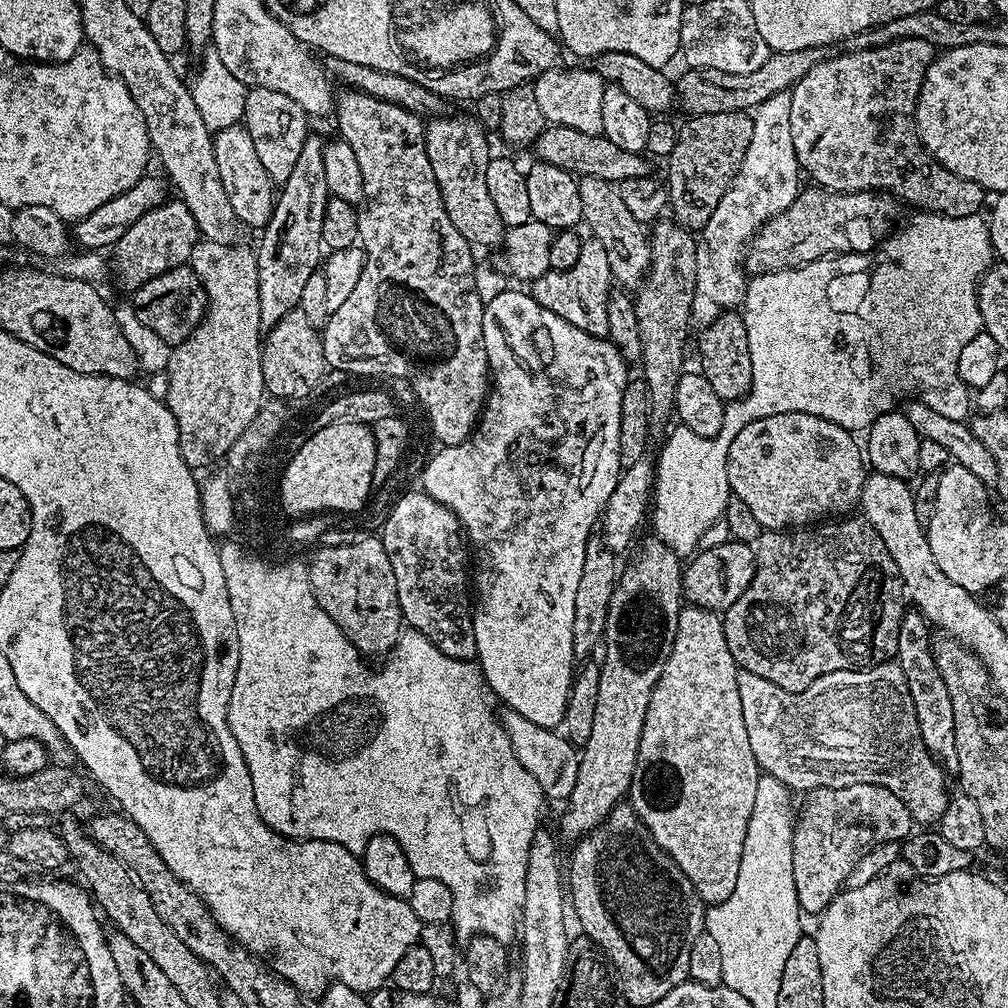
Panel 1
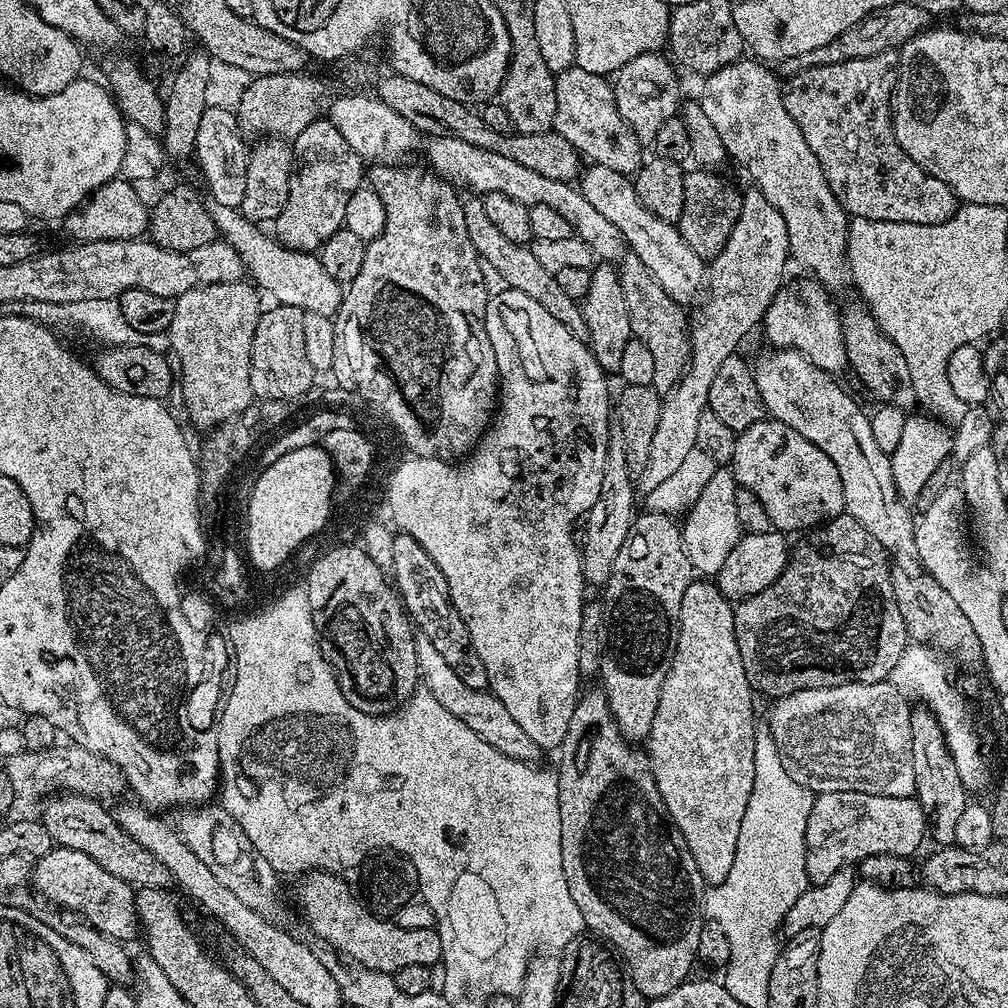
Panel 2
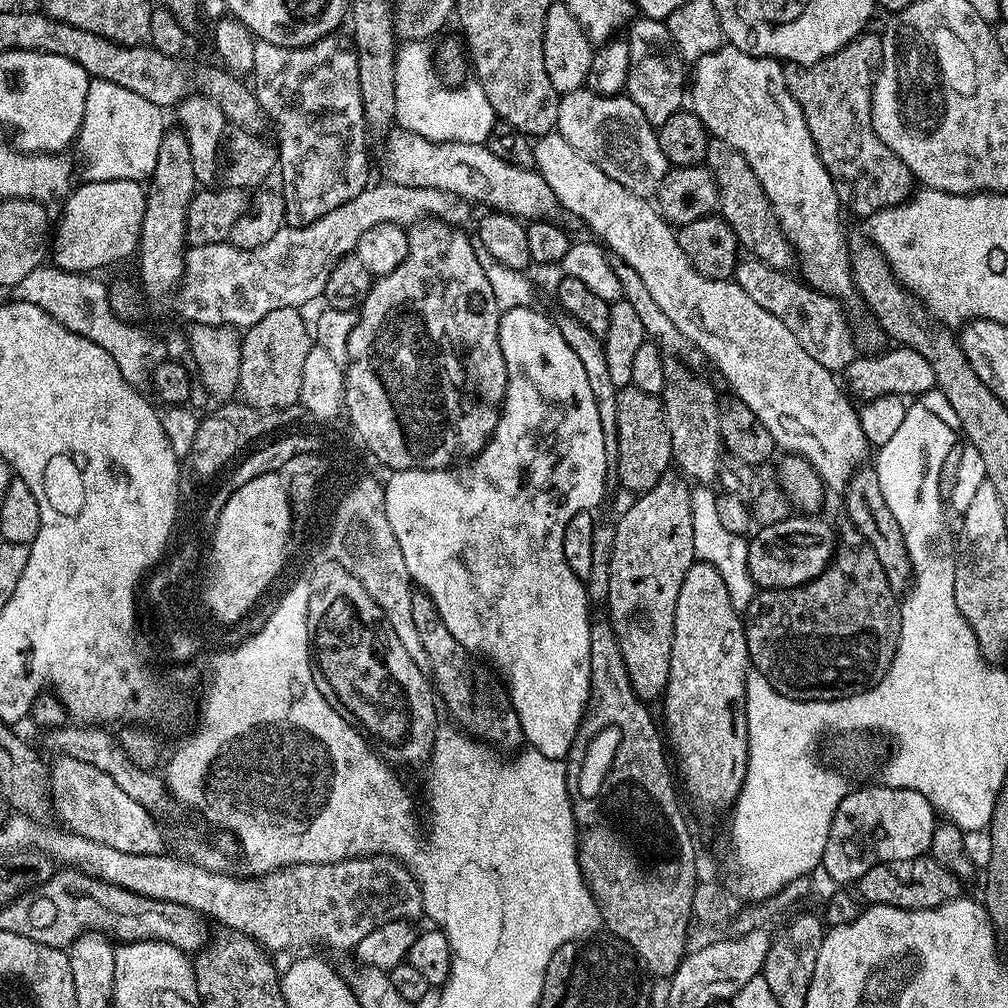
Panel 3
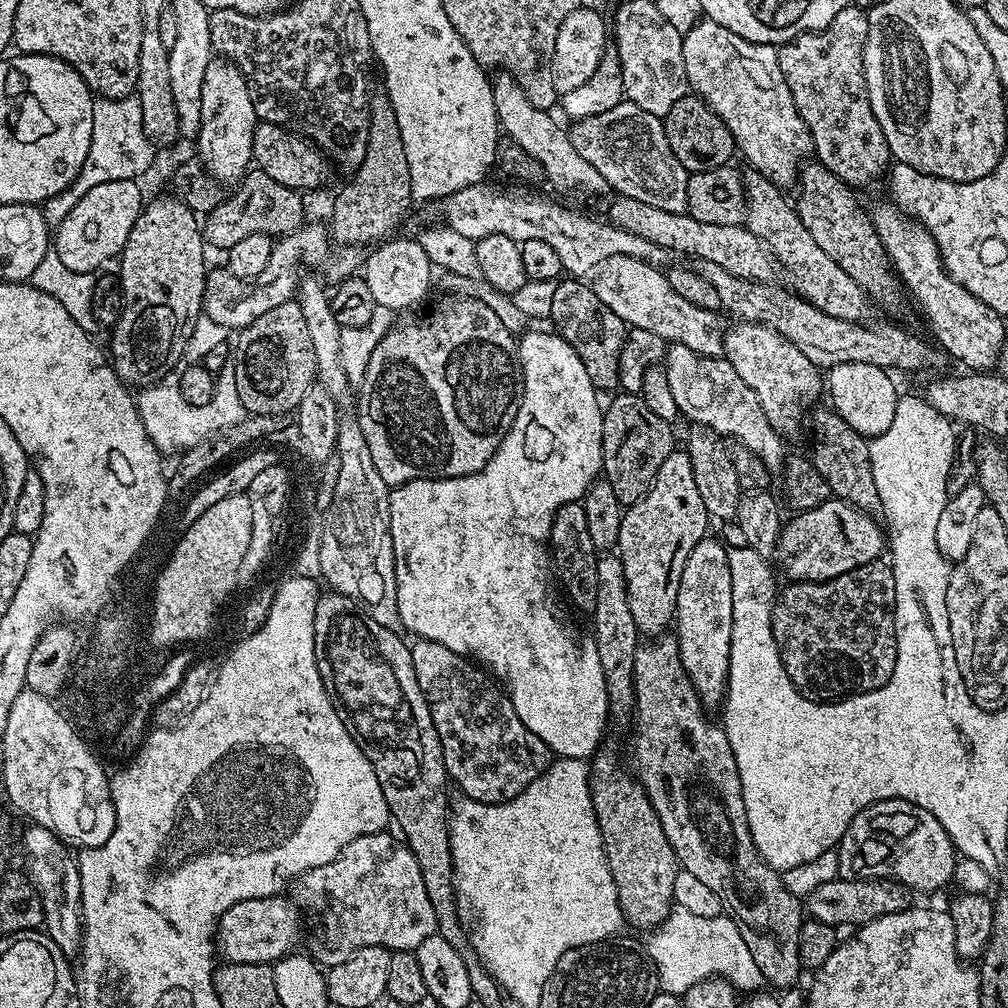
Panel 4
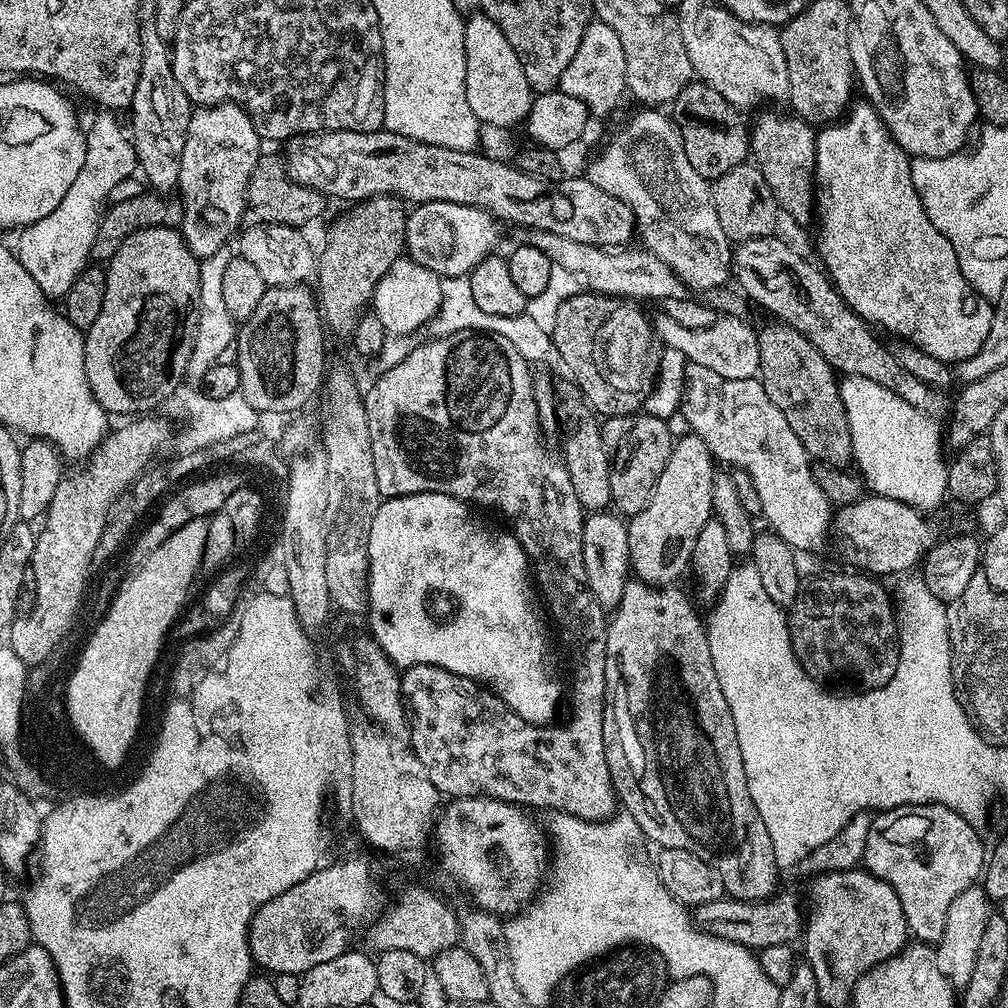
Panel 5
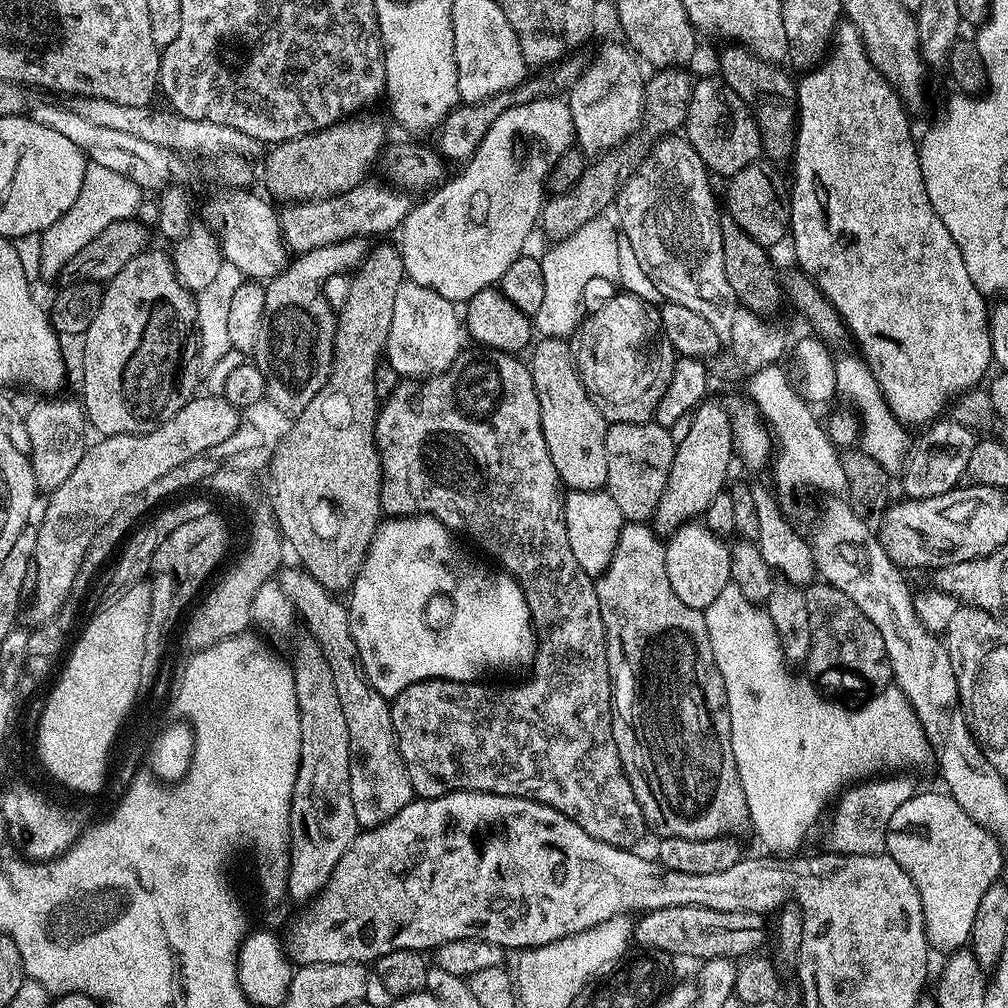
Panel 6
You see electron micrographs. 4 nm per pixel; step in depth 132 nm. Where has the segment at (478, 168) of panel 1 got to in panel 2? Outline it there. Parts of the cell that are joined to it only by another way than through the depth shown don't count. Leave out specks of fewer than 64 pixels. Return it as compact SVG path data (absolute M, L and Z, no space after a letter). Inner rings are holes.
M465 195L461 199L460 205L464 211L470 240L474 242L474 250L480 255L481 261L489 269L492 267L505 280L503 283L507 287L518 290L529 298L534 298L534 302L538 302L538 306L550 310L550 314L554 314L554 318L558 318L558 322L562 322L575 336L583 337L587 333L588 327L584 321L581 305L574 298L570 298L570 294L566 294L566 290L562 290L562 286L558 286L555 272L546 270L546 266L542 266L542 262L538 262L531 247L518 242L510 242L510 238L506 238L506 234L502 234L502 230L498 230L498 226L494 226L494 222L490 222L490 218L486 218L484 202L479 195Z

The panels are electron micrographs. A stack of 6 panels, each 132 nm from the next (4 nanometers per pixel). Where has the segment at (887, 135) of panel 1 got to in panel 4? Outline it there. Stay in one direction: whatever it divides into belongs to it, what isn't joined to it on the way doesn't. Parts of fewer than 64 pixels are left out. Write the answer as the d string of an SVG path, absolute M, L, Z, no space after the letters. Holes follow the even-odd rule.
M848 2L842 10L838 10L838 14L834 14L830 26L817 32L803 32L798 38L779 45L778 48L778 66L782 66L786 86L790 86L790 94L794 94L794 106L798 106L798 114L810 130L815 159L822 166L826 166L830 174L834 174L854 190L861 190L860 188L874 183L875 180L883 181L893 163L886 134L882 134L882 126L878 126L878 118L874 118L874 110L870 106L868 97L864 73L864 47L867 33L867 11L859 8L855 2Z

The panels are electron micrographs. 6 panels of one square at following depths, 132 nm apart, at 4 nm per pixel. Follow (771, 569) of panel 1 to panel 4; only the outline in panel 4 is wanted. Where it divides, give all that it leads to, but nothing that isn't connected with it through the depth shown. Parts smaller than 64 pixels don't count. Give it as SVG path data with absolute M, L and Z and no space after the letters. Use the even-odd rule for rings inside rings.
M877 562L858 566L846 574L838 574L833 580L802 580L787 585L789 588L779 589L776 601L772 604L772 630L774 642L780 651L782 666L786 674L792 679L793 686L799 692L803 692L809 698L819 698L824 702L832 702L837 698L857 696L870 690L878 690L894 674L894 662L896 661L896 595L894 594L894 574L892 565L888 562Z

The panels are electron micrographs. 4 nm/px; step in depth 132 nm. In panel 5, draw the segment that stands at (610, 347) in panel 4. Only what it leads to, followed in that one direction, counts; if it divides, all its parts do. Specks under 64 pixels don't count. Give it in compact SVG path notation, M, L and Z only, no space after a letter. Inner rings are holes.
M580 290L576 296L567 298L558 309L554 330L551 334L553 345L560 355L559 363L568 367L568 372L580 383L580 392L588 399L593 413L601 412L601 417L625 416L630 406L630 398L618 398L606 384L602 384L594 366L590 366L590 340L598 332L600 318L614 308L614 296L602 296L591 290Z

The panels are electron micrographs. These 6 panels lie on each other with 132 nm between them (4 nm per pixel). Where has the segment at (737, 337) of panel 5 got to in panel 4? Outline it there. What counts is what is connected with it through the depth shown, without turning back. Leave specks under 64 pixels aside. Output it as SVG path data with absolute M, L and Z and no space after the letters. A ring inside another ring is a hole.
M615 256L596 269L590 286L594 294L598 294L598 299L610 306L629 329L650 330L650 334L658 334L665 342L690 346L690 350L703 356L723 357L726 324L720 321L721 313L686 302L686 298L670 286L667 275L650 265L648 260Z

